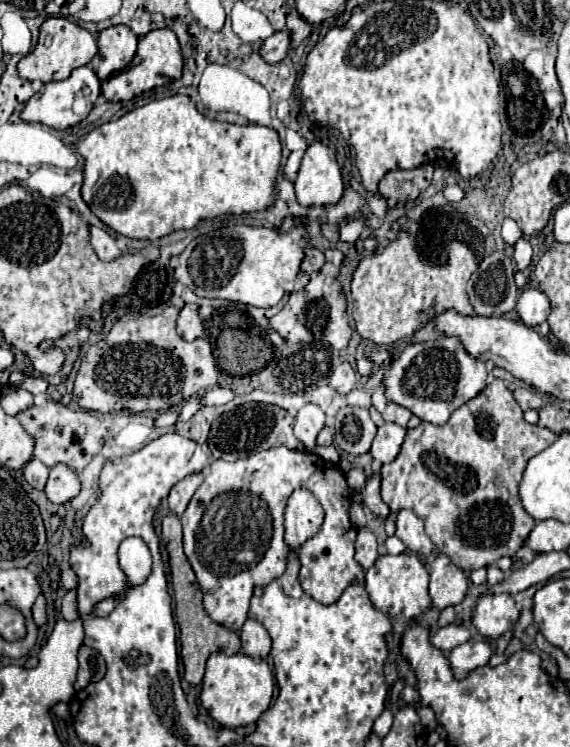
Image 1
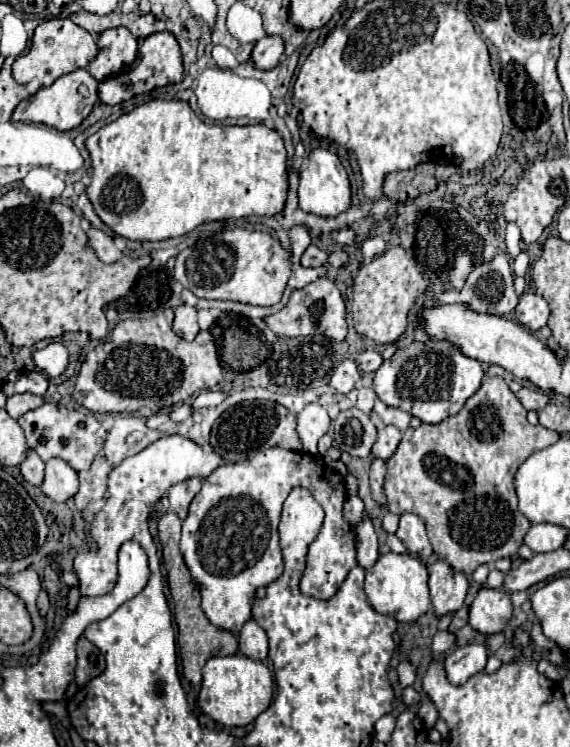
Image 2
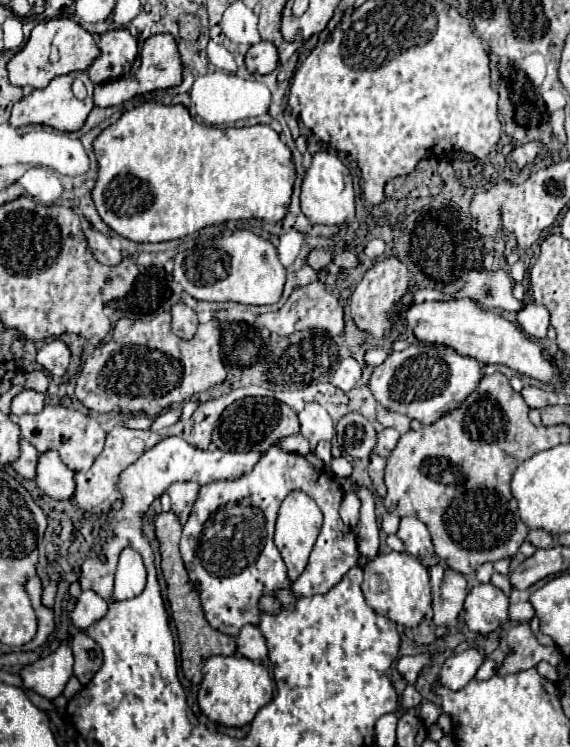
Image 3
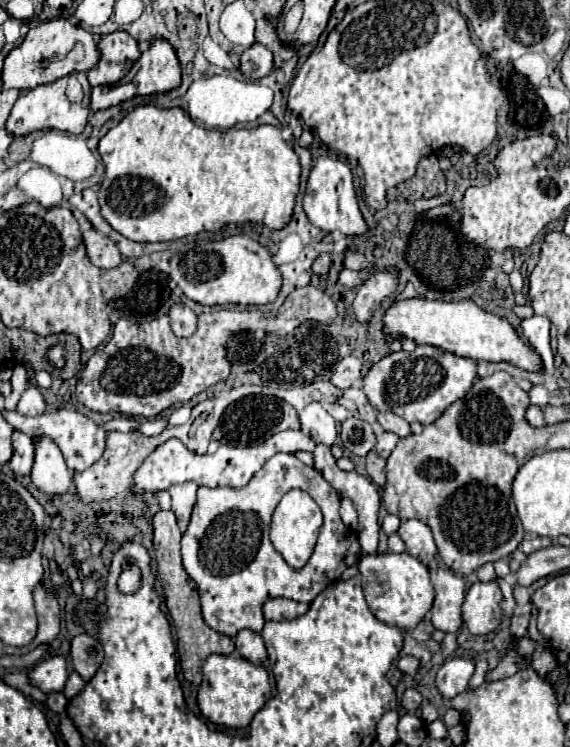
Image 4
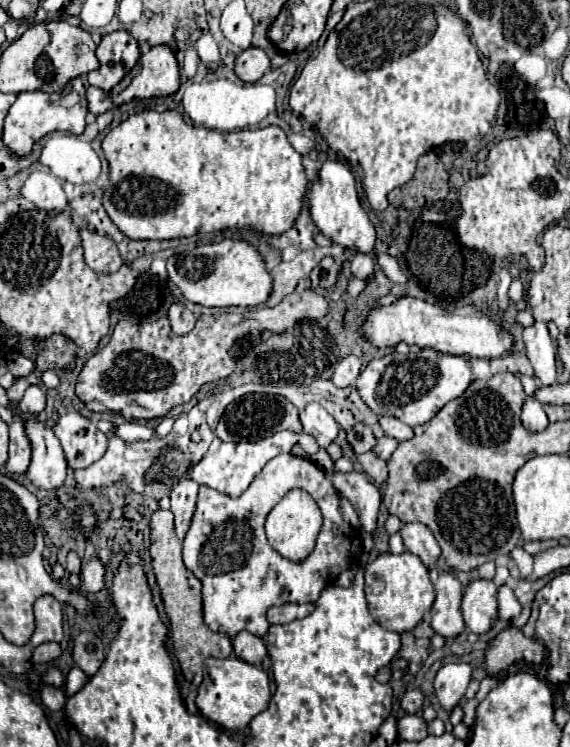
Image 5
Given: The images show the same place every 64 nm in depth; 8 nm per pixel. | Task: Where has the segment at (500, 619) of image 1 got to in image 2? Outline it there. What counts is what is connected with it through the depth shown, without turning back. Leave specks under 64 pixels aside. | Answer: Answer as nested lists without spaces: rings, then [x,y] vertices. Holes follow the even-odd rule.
[[[482,588],[474,602],[470,604],[470,626],[484,634],[498,634],[502,632],[514,616],[514,608],[510,602],[510,594],[504,590],[490,590]]]

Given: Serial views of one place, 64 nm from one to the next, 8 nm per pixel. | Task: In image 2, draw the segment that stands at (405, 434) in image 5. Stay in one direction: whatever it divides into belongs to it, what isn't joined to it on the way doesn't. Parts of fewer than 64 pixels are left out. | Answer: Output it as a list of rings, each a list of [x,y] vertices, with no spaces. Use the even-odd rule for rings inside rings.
[[[376,400],[376,406],[374,410],[378,412],[378,416],[382,418],[384,424],[392,424],[392,426],[398,426],[400,430],[406,430],[408,424],[410,424],[410,418],[412,414],[410,412],[404,412],[400,408],[392,408],[392,406],[386,406],[384,402]]]

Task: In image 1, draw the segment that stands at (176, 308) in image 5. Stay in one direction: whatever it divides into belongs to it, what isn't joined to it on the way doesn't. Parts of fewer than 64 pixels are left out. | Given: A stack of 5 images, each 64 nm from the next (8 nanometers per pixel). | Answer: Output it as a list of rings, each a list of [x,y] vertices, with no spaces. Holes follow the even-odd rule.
[[[182,308],[180,316],[178,316],[178,332],[186,342],[192,342],[192,340],[204,336],[204,326],[198,318],[198,312],[194,312],[190,308]]]

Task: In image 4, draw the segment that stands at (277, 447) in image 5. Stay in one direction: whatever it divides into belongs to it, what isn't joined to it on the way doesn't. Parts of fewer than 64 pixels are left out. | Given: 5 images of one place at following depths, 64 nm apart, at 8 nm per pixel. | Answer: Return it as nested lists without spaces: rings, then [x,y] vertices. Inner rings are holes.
[[[288,430],[280,432],[272,438],[268,438],[260,446],[248,446],[248,448],[230,448],[230,446],[220,446],[214,454],[196,454],[190,452],[178,438],[170,438],[164,444],[160,444],[144,462],[142,466],[134,472],[134,494],[138,496],[154,496],[160,490],[166,490],[172,484],[182,484],[186,480],[196,482],[198,486],[236,486],[240,488],[240,482],[248,482],[254,474],[262,468],[266,460],[272,457],[276,452],[312,452],[316,442],[306,436],[300,430]]]

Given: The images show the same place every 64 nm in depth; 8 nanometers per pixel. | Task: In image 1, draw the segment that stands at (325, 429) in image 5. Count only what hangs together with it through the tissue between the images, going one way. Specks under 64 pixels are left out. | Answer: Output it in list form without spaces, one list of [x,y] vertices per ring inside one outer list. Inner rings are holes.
[[[306,404],[298,414],[296,414],[296,426],[294,426],[294,434],[296,438],[306,446],[312,448],[316,444],[316,436],[322,430],[326,422],[324,412],[314,406],[314,404]]]

